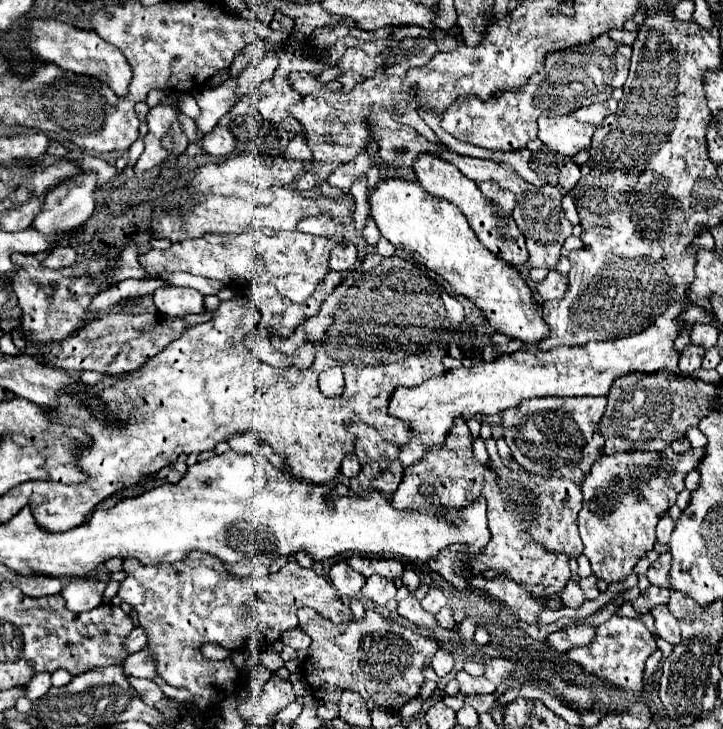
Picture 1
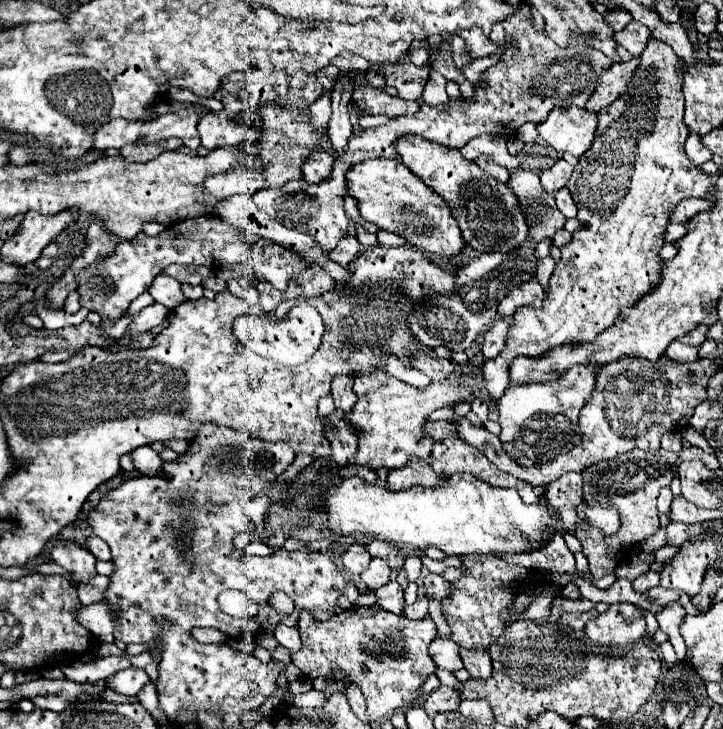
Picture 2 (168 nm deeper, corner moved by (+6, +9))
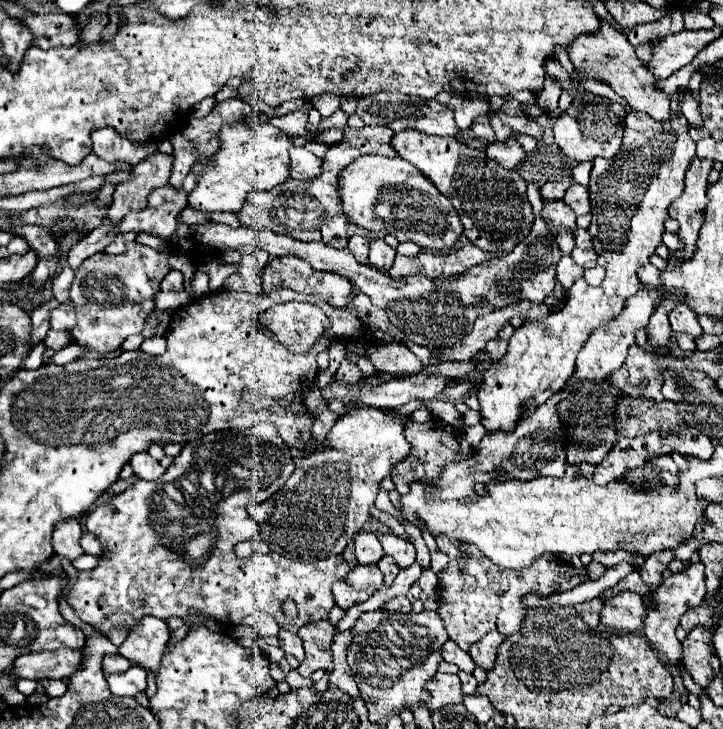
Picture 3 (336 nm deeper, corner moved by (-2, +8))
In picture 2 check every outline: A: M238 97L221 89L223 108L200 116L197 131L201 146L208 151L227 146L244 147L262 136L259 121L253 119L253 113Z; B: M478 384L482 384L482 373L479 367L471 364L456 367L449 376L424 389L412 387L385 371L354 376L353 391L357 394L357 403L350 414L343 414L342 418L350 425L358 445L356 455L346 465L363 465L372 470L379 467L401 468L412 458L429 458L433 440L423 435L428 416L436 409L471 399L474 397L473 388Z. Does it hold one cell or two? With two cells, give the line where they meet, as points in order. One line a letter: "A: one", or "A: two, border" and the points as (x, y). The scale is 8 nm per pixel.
A: one
B: one

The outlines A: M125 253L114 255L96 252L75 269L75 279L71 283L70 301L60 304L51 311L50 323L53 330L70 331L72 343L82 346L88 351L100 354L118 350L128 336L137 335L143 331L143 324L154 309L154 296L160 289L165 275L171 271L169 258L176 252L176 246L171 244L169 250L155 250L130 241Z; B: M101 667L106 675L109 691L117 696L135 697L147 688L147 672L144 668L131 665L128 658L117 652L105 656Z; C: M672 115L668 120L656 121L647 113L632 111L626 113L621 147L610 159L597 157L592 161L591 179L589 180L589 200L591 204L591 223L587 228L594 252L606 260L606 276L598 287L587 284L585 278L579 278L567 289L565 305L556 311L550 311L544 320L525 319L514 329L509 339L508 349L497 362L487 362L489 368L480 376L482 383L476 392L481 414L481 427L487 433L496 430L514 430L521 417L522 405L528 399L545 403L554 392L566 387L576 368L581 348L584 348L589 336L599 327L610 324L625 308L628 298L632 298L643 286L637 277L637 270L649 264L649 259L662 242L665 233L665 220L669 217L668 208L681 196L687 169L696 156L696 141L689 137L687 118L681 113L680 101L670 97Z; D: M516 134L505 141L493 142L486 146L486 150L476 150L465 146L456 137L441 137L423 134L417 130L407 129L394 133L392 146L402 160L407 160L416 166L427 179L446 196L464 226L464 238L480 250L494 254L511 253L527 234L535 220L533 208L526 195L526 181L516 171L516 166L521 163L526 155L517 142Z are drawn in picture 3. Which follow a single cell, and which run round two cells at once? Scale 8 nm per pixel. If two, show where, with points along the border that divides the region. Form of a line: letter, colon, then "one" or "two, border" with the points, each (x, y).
A: two, border (70, 301), (74, 304), (76, 313), (76, 321), (70, 331)
B: two, border (132, 665), (121, 673), (106, 675)
C: one
D: two, border (484, 151), (490, 159), (493, 159), (505, 169), (515, 171)

